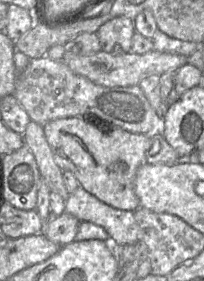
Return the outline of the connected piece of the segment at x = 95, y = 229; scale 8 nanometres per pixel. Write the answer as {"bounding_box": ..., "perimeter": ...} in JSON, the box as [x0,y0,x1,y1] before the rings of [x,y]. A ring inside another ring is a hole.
{"bounding_box":[65,183,142,248],"perimeter":[[[80,183],[66,200],[65,212],[80,221],[75,241],[92,239],[105,241],[110,236],[114,240],[116,248],[142,241],[142,232],[135,221],[134,211],[121,210],[107,205],[87,192]]]}

